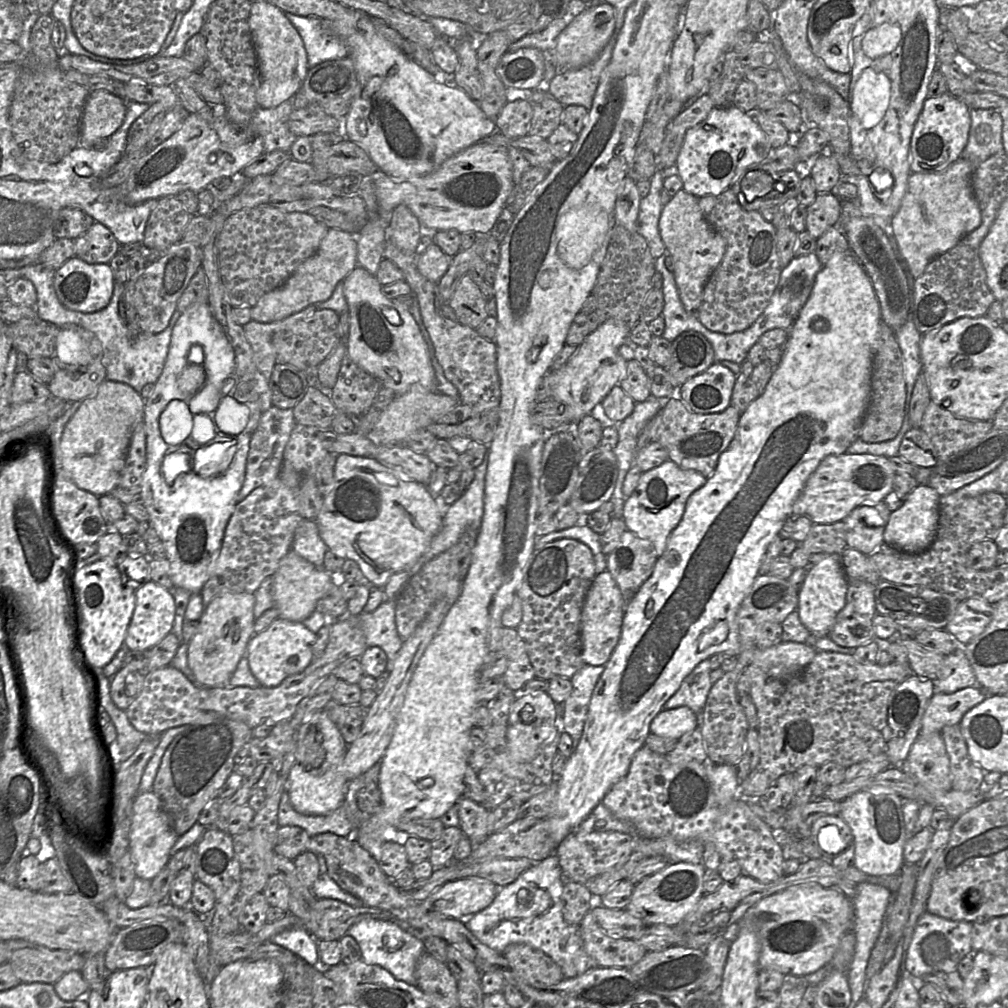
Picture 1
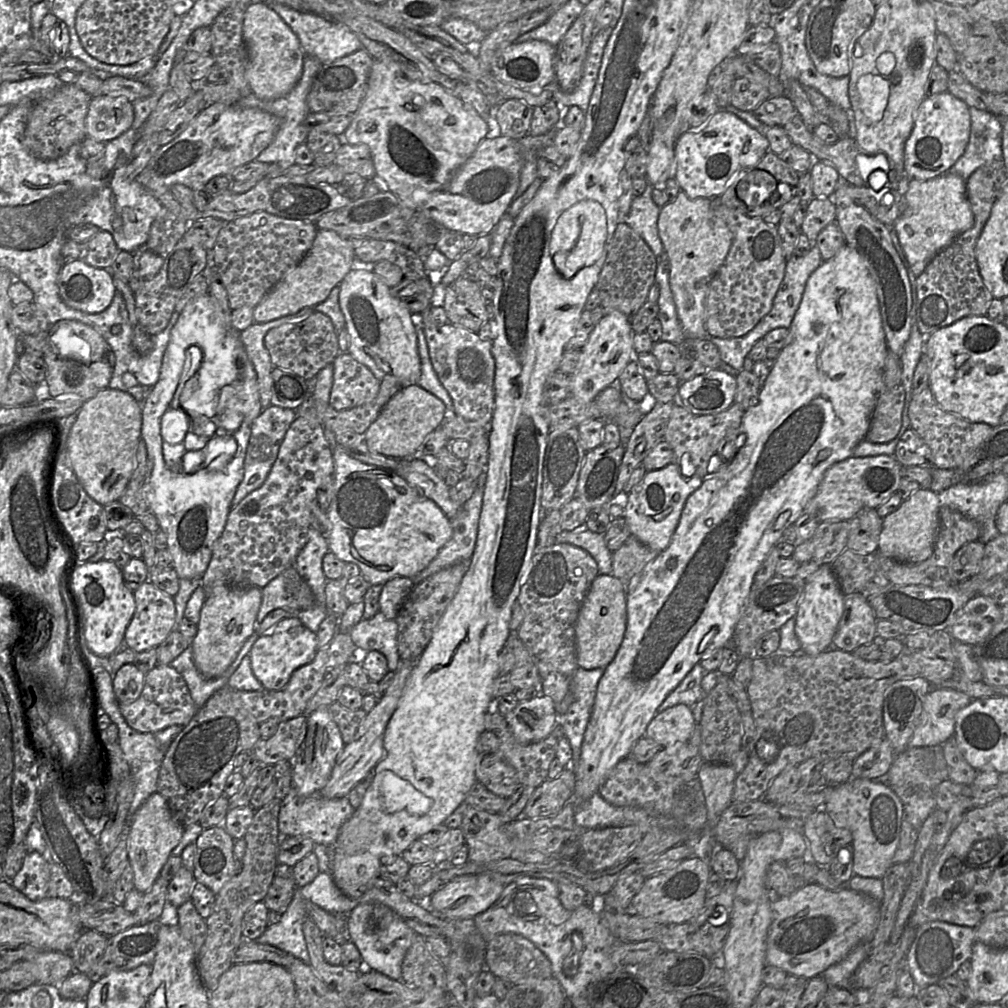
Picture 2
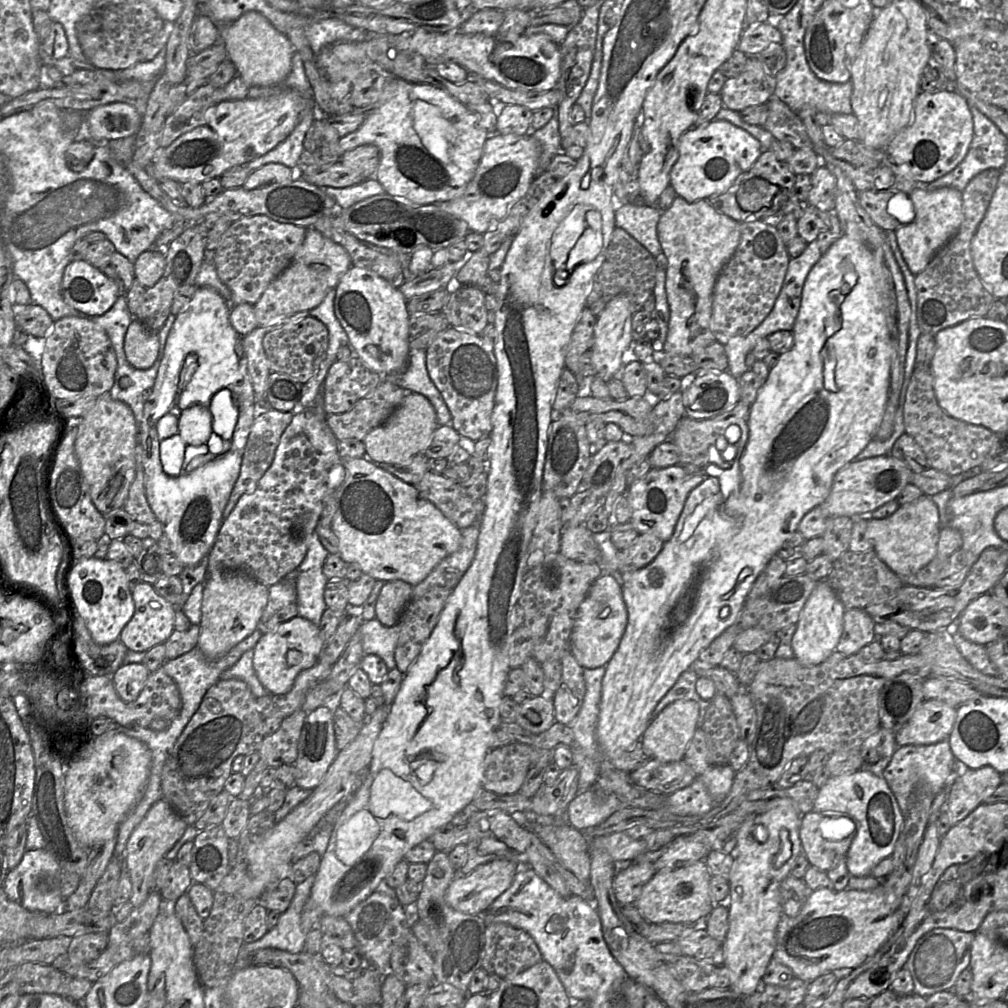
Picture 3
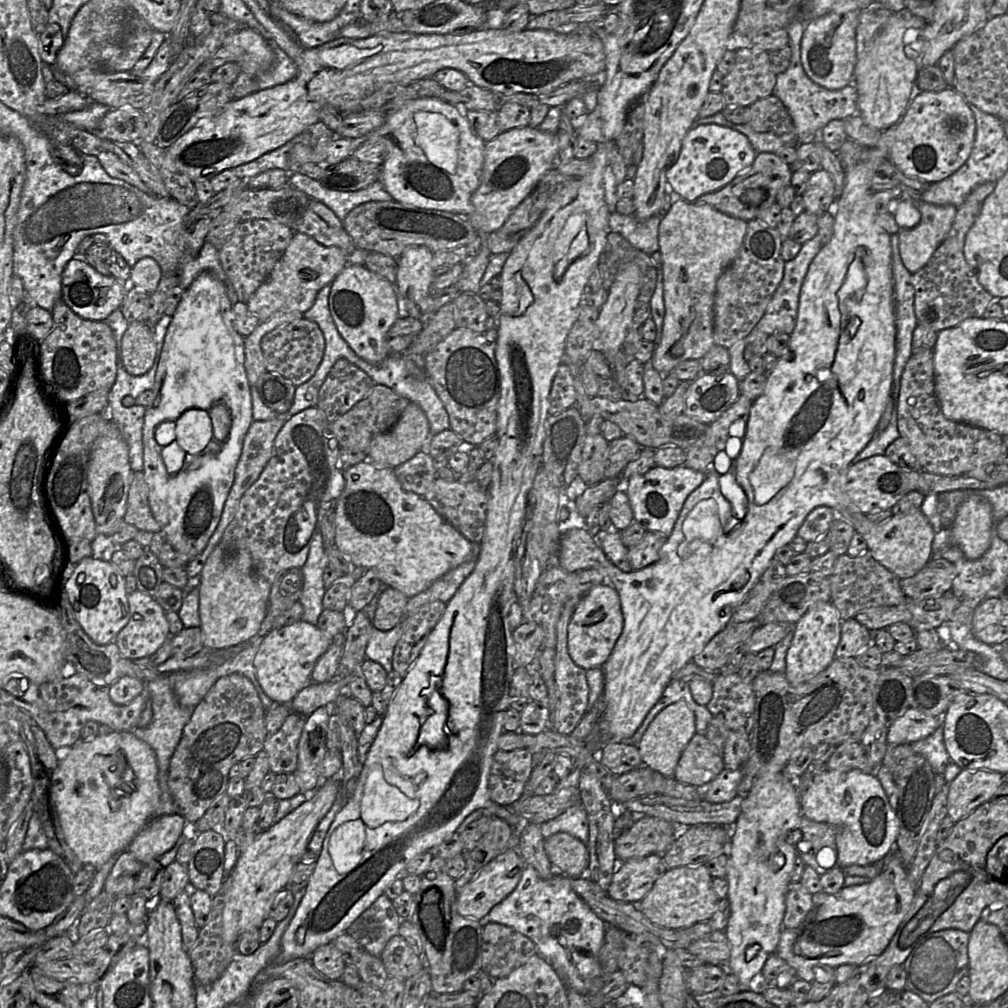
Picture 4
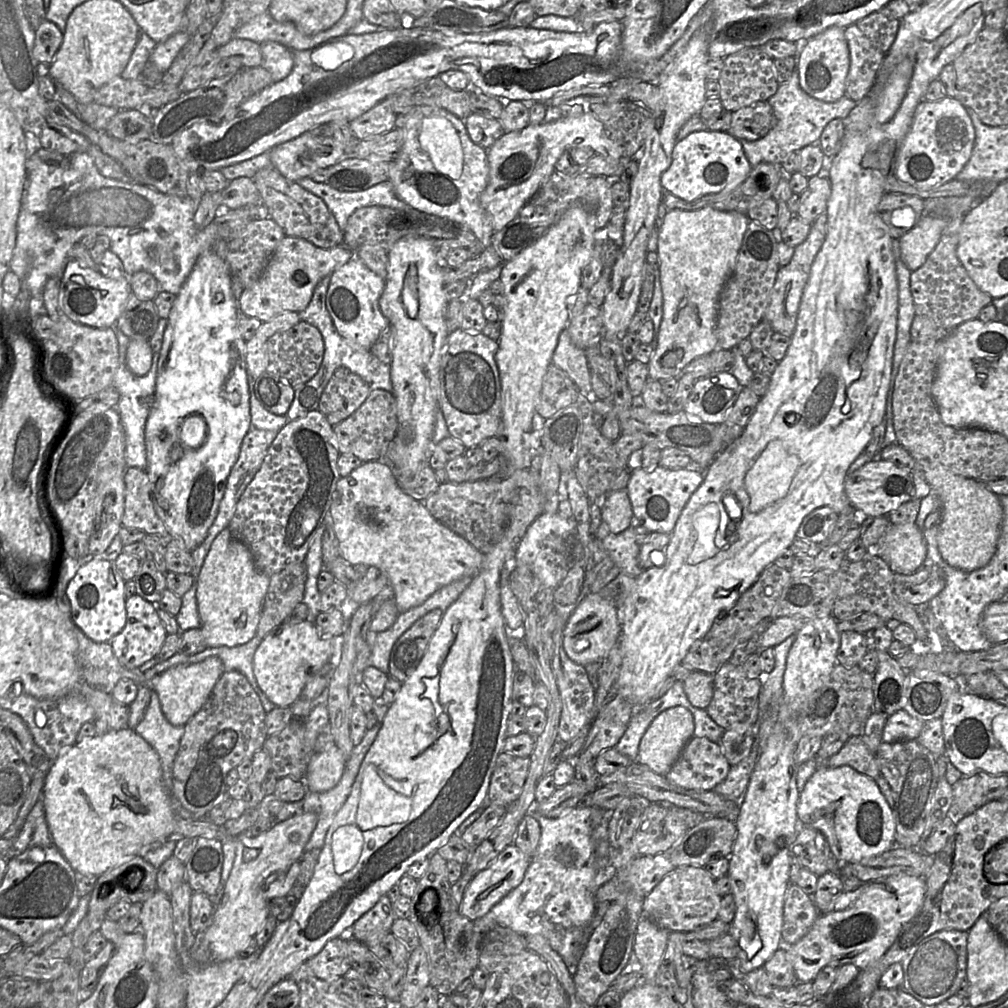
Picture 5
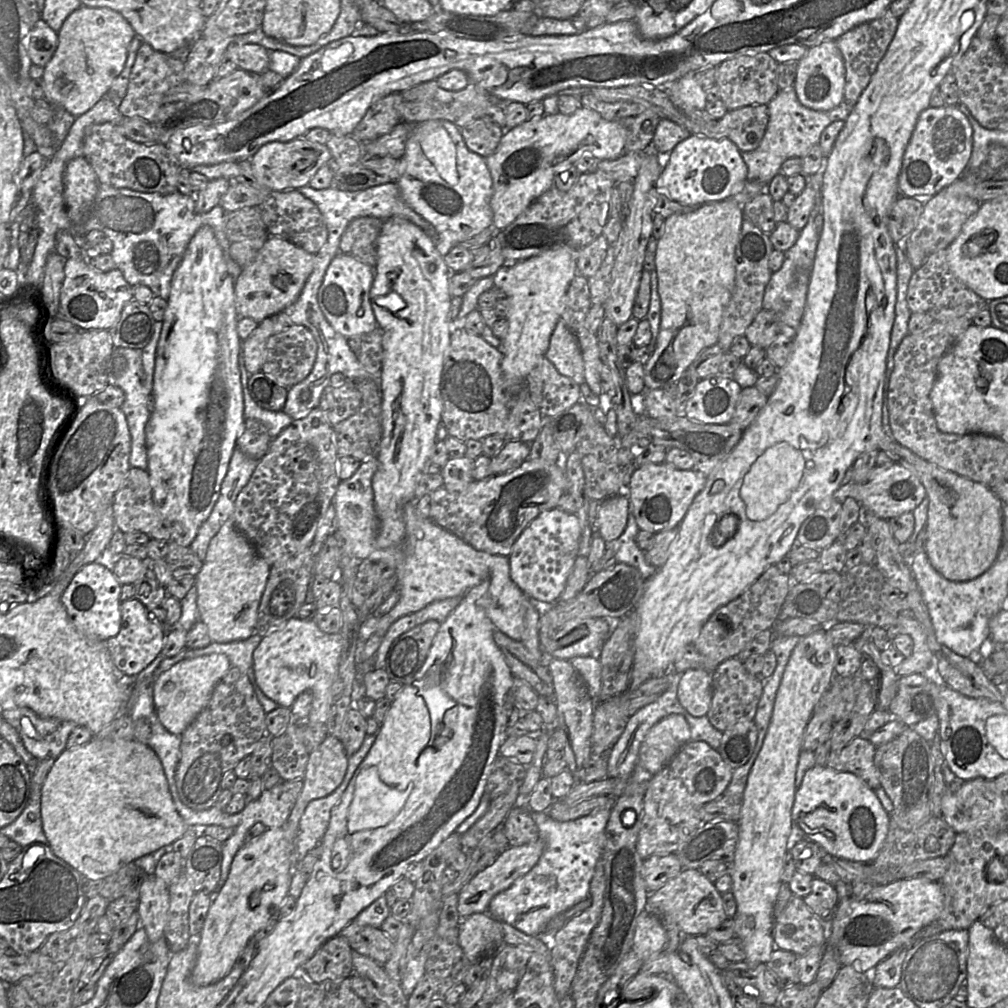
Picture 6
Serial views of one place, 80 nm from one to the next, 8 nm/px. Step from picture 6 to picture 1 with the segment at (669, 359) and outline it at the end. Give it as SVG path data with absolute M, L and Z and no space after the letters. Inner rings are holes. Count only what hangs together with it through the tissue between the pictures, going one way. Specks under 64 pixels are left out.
M683 188L663 205L659 232L666 249L674 260L674 279L681 302L689 312L696 313L704 291L704 287L723 259L726 251L725 239L704 218L698 198Z

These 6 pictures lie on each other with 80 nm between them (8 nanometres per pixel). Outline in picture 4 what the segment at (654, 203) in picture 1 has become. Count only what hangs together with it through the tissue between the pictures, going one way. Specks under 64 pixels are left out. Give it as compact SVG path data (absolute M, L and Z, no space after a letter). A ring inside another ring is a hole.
M614 211L609 217L609 228L610 232L621 234L632 246L651 255L659 251L658 235L661 219L661 216L656 214L640 221L633 214L622 215Z

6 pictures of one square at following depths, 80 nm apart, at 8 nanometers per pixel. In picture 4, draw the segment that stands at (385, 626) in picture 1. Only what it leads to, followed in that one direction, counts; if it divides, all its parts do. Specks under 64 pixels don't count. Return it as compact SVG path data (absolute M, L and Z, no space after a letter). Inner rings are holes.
M401 622L389 631L381 631L372 626L369 641L365 650L366 659L381 664L388 674L393 672L392 659L394 648L401 635Z

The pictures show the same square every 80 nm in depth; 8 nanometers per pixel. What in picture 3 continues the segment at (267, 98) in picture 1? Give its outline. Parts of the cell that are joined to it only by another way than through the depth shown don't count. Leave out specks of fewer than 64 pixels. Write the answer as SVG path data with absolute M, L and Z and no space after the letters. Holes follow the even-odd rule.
M247 11L236 21L221 26L220 39L237 74L249 86L273 86L289 75L295 49L288 37L281 33L267 17L258 11Z

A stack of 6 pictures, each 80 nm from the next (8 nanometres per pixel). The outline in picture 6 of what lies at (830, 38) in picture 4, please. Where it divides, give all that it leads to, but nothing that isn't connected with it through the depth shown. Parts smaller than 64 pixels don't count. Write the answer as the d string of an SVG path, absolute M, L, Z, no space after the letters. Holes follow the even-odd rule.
M834 40L807 49L797 62L797 74L793 84L799 102L812 110L829 111L844 101L845 64Z

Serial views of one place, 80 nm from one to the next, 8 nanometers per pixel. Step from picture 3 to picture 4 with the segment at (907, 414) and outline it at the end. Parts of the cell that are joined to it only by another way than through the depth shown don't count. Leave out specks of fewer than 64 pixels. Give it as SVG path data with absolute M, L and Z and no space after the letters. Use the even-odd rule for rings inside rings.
M933 350L912 353L901 375L896 408L899 435L908 441L922 470L942 475L964 475L997 463L1002 451L1001 435L949 420L942 413L934 391Z

